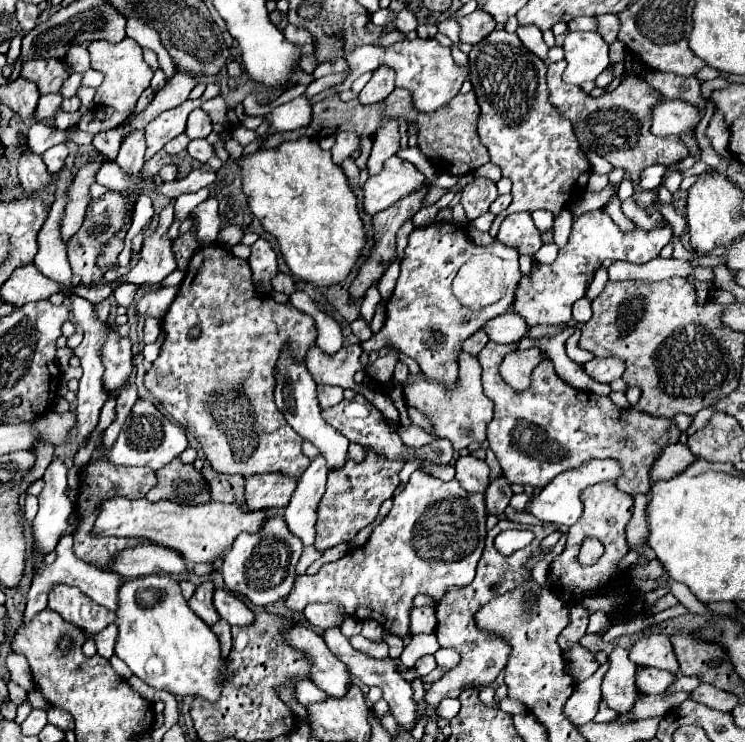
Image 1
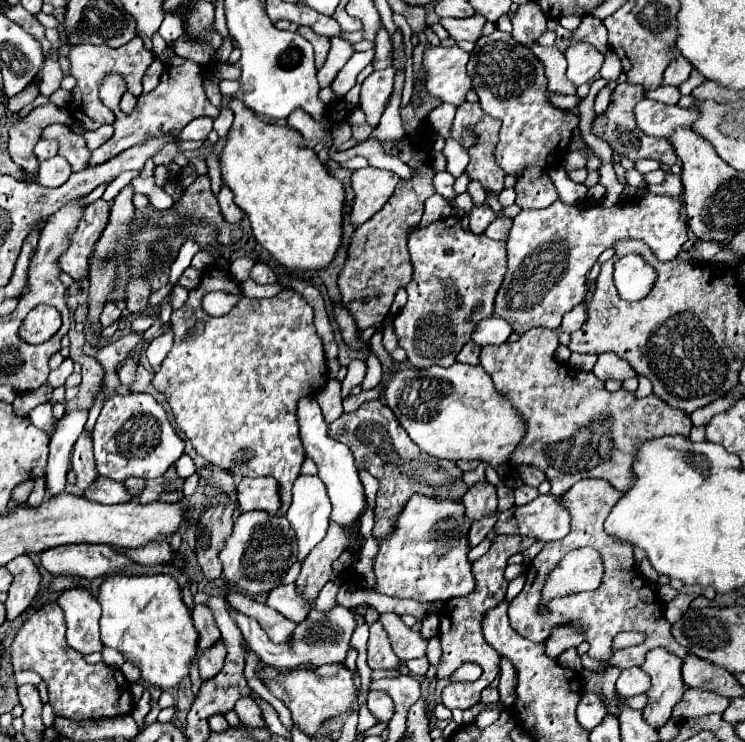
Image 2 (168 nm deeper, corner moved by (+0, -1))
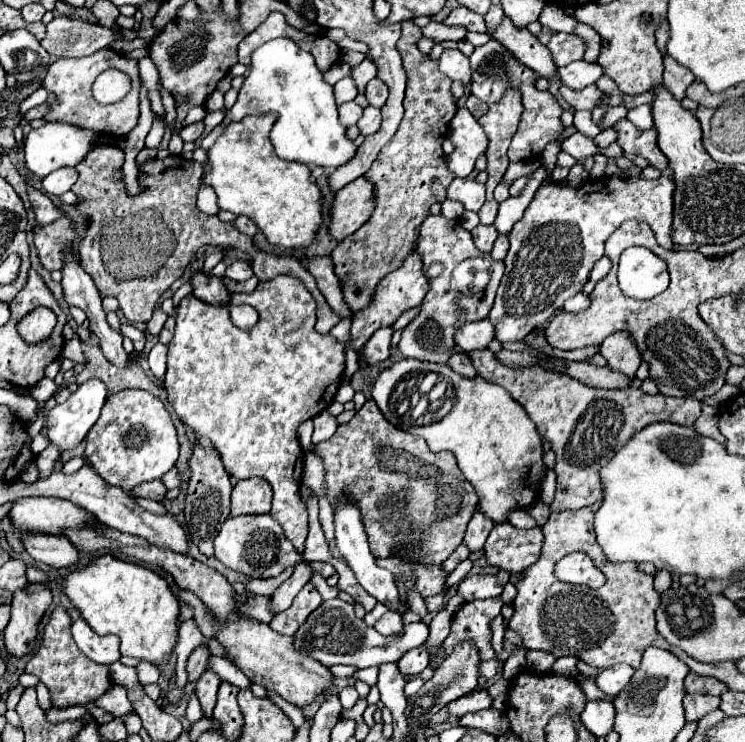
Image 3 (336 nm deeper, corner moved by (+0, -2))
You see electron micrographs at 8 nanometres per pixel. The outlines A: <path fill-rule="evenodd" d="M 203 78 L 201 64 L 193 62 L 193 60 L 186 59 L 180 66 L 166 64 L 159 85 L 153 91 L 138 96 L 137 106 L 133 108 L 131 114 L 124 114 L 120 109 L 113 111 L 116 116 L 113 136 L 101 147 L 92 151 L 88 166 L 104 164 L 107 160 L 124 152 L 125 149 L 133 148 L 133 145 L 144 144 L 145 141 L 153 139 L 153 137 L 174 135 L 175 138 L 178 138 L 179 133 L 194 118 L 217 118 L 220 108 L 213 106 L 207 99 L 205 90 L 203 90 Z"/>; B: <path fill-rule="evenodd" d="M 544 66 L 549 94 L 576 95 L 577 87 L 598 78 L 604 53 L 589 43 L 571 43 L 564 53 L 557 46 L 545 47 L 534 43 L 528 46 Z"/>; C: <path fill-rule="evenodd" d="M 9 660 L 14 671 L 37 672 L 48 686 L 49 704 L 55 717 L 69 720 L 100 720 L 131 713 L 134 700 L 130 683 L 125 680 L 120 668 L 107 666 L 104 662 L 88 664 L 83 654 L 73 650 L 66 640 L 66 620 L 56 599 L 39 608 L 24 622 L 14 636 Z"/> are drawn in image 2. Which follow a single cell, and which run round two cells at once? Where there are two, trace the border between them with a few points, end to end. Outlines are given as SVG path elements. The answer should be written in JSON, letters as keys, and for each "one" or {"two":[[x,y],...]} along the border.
{"A":"one","B":{"two":[[564,53],[566,62],[565,75],[577,86]]},"C":"one"}

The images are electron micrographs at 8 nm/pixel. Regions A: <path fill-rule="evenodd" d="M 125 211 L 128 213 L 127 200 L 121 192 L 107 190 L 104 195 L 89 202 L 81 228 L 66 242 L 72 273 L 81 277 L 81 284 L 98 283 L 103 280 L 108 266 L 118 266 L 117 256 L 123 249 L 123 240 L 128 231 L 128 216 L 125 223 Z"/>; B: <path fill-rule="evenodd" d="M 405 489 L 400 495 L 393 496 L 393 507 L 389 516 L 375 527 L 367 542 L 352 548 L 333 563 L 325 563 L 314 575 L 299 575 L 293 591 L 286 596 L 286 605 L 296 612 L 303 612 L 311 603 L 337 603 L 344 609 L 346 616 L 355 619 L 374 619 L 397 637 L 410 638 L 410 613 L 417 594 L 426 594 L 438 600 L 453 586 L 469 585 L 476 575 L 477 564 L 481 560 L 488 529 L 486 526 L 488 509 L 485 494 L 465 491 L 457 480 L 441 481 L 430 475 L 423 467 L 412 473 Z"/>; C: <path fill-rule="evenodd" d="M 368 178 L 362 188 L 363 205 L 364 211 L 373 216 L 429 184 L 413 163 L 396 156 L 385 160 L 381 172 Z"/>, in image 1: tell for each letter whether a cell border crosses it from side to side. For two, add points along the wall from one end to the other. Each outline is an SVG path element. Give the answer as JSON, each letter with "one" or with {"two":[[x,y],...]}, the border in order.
{"A":{"two":[[126,227],[118,231],[98,252],[96,262],[104,269]]},"B":"one","C":"one"}

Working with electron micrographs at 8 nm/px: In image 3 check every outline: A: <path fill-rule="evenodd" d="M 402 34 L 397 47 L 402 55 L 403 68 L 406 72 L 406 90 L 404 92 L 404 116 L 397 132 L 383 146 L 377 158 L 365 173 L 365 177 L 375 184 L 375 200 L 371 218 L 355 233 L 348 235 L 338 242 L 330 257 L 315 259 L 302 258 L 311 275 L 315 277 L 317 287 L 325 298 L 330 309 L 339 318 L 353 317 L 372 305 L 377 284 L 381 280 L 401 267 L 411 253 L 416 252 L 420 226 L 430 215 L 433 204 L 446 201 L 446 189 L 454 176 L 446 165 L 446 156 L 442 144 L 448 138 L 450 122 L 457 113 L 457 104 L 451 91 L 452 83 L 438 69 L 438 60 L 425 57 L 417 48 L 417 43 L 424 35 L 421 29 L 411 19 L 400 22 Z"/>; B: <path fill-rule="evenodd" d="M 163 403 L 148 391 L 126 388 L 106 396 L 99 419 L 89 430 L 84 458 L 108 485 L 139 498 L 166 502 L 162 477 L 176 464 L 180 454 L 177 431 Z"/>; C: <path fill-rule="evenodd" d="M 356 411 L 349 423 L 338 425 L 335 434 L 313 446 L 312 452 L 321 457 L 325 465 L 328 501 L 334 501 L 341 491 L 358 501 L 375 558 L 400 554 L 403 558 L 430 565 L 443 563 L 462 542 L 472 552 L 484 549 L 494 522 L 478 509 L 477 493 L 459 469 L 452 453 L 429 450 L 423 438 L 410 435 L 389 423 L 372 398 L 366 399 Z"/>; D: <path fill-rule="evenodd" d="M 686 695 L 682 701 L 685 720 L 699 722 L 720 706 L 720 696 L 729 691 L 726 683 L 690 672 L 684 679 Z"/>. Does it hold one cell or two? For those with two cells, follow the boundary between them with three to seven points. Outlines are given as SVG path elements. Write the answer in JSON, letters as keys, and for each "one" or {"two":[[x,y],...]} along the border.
{"A":{"two":[[330,256],[334,272],[340,282],[342,296],[353,313]]},"B":{"two":[[160,479],[156,478],[138,484],[131,492]]},"C":{"two":[[477,507],[470,514],[465,525],[464,541]]},"D":{"two":[[686,693],[706,693],[719,696]]}}

